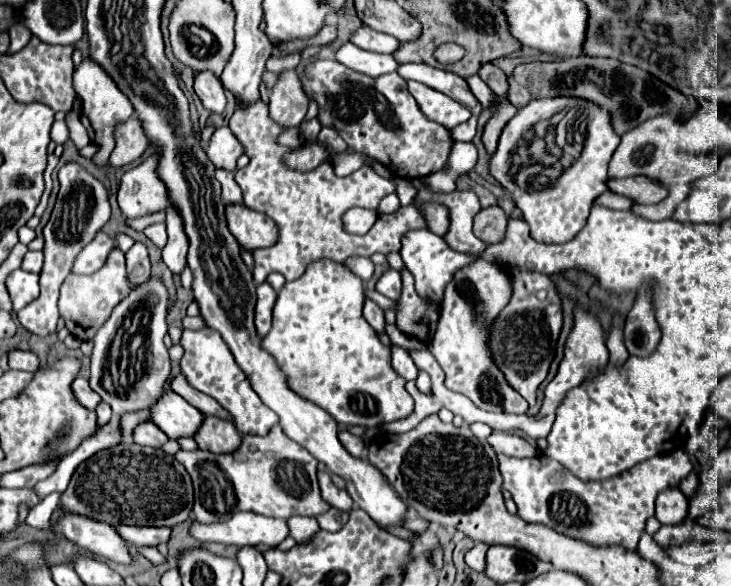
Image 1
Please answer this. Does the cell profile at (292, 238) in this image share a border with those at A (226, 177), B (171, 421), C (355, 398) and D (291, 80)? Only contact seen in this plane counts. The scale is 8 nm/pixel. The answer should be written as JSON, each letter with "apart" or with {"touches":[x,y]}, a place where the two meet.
{"A":{"touches":[239,186]},"B":"apart","C":{"touches":[312,262]},"D":{"touches":[274,118]}}

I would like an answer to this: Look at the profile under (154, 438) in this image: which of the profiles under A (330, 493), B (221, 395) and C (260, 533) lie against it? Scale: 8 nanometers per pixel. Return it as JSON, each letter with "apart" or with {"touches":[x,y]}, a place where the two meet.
{"A":"apart","B":"apart","C":"apart"}

